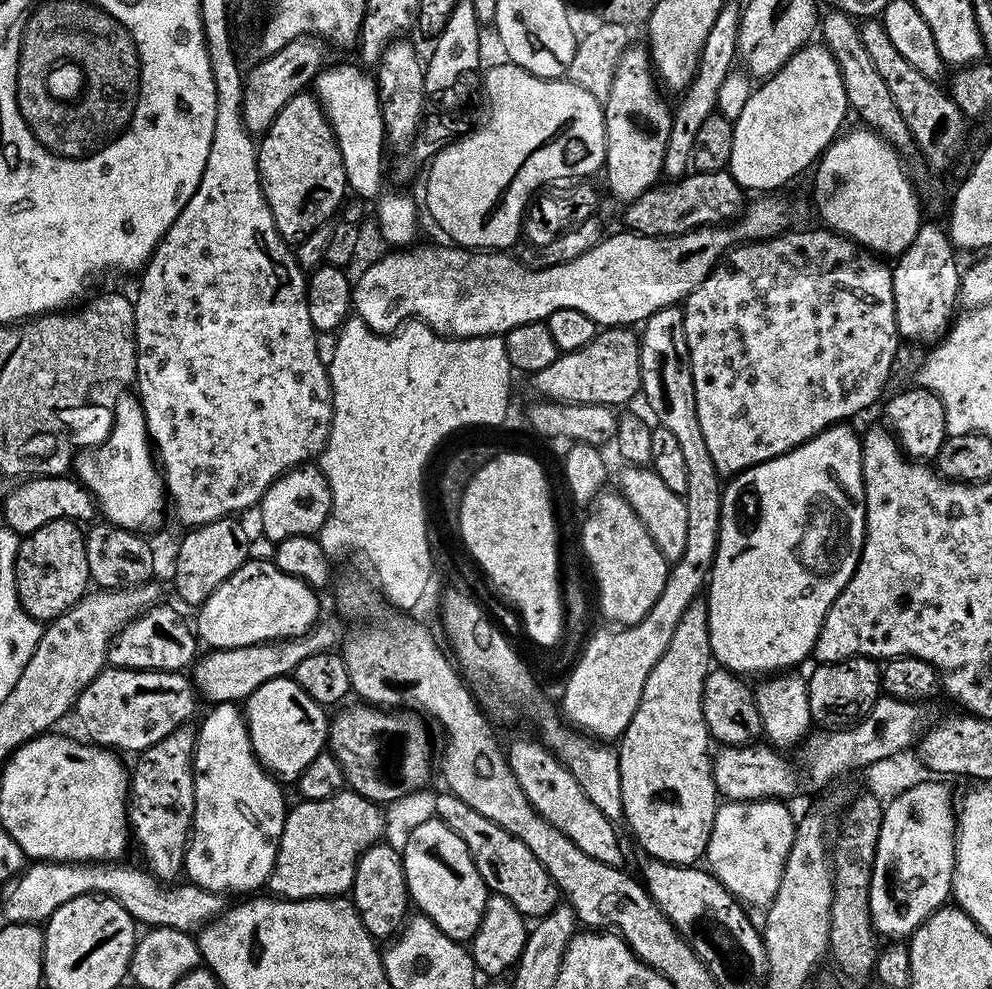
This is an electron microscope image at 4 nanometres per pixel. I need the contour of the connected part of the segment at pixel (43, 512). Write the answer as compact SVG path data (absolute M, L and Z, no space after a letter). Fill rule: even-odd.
M71 475L63 476L38 476L34 480L25 480L16 485L7 496L3 497L4 520L3 523L16 531L20 537L26 537L34 530L46 526L46 522L55 520L75 520L77 522L91 521L92 515L97 515L98 505L96 499L92 497L92 491L86 485L81 484L79 480Z

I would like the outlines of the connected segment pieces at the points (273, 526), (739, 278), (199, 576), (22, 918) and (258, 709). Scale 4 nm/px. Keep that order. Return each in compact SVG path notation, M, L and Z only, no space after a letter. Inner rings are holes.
M312 462L299 468L291 468L266 490L258 505L259 512L259 531L266 538L279 542L295 536L316 536L332 512L332 491L328 480Z
M819 227L813 232L785 230L778 236L771 236L769 240L741 242L729 248L712 267L710 274L706 274L703 282L683 301L684 329L694 378L694 402L698 423L702 426L706 447L710 449L710 458L714 458L714 466L718 466L718 470L725 477L731 478L755 464L786 454L790 449L805 444L807 440L834 424L851 421L851 416L858 415L863 408L870 407L880 395L885 395L884 387L892 376L892 363L896 360L896 340L898 341L892 268L884 265L887 263L883 259L877 258L856 241L849 240L847 236L833 232L827 227Z
M239 519L215 520L197 524L185 531L188 533L181 538L180 545L176 548L176 592L186 603L193 604L193 606L204 604L206 598L210 598L210 594L214 594L214 590L218 590L218 586L222 586L222 582L226 582L226 578L230 578L234 574L234 570L238 570L242 565L248 563L250 532L247 532L236 520Z
M54 860L33 863L25 867L19 879L7 889L9 892L4 896L3 919L9 924L43 925L52 917L54 910L58 910L58 906L66 906L66 902L79 896L99 894L117 900L132 919L141 925L177 928L196 934L226 910L226 896L223 892L211 892L191 882L165 886L143 867L130 868L124 863L57 864ZM176 886L177 888L172 888Z
M279 676L270 682L262 682L262 686L258 686L258 690L254 690L254 694L250 694L247 700L243 701L242 711L244 721L248 724L254 754L260 759L261 766L281 782L296 781L302 770L306 770L306 766L310 766L310 762L314 762L314 758L318 758L318 754L325 751L329 713L324 713L327 712L325 705L314 702L314 698L310 698L310 694L306 694L306 690L302 690L302 686L298 686L294 678Z

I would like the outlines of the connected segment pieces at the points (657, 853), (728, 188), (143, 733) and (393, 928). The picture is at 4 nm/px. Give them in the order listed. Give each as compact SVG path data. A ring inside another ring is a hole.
M697 598L686 606L666 654L654 662L646 686L642 686L642 698L630 726L618 741L620 773L622 774L623 823L636 835L638 843L649 856L667 864L695 865L696 860L705 855L710 842L710 830L714 826L714 814L718 807L716 783L712 777L713 753L708 753L710 737L706 718L702 714L702 686L713 667L712 647L710 646L710 626L708 625L708 601Z
M692 170L671 182L657 183L655 188L646 190L638 198L623 205L623 227L637 236L681 236L695 228L727 225L735 221L745 207L746 192L728 170Z
M105 666L78 694L74 716L84 727L83 735L91 743L117 753L145 752L154 742L162 742L178 726L189 723L196 712L198 693L191 675L179 672L155 672Z
M384 843L371 844L360 855L350 889L350 899L360 911L362 922L373 938L395 937L410 912L410 897L404 877L404 857L401 849L397 845L395 848L392 844Z

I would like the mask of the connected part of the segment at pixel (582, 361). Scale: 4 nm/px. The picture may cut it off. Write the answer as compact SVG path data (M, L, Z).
M608 326L603 330L597 331L595 338L589 342L584 348L579 348L573 352L565 352L560 354L554 362L550 363L550 366L546 366L545 369L538 370L531 373L530 380L532 384L541 393L539 394L545 400L554 400L558 404L606 404L609 406L617 406L616 404L624 404L627 400L632 400L641 395L640 391L640 337L631 327L628 326Z

